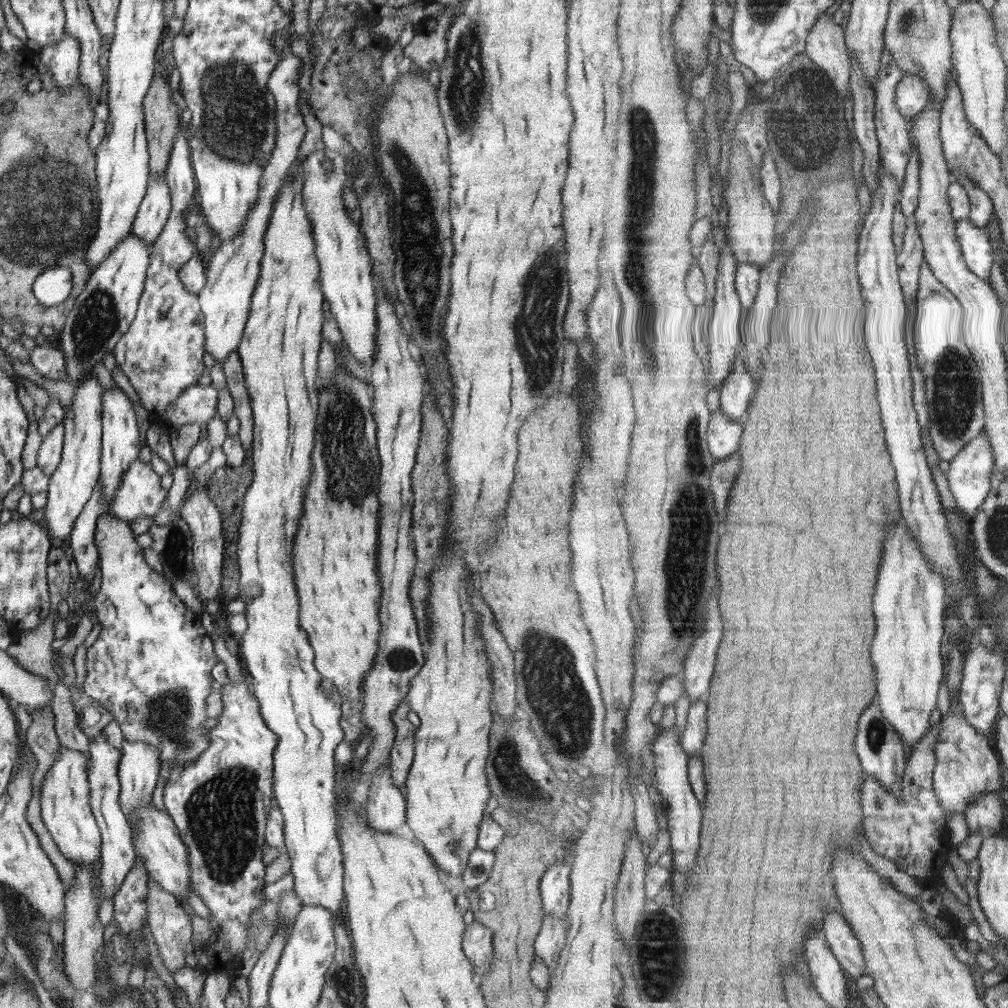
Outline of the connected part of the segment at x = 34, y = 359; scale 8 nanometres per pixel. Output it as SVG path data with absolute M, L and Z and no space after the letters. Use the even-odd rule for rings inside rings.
M40 345L29 352L29 362L38 371L38 374L50 380L65 380L66 366L64 354L57 346Z

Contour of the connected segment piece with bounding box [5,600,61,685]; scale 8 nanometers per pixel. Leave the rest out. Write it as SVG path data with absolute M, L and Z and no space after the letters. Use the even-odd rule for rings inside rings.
M52 600L50 607L49 615L37 627L23 635L14 636L14 640L5 651L12 655L22 668L54 685L61 680L61 674L53 663L54 653L50 645L54 639L56 601Z

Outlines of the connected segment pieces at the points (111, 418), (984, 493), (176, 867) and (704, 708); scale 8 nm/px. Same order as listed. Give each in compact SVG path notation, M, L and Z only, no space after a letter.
M106 383L102 397L101 476L103 499L110 504L122 475L138 459L140 452L140 428L138 428L134 405L120 387L109 387Z
M988 432L978 437L950 462L948 479L950 488L957 499L958 504L967 512L967 514L976 516L981 508L985 506L989 496L993 494L993 476L997 467L997 456L990 441Z
M156 806L138 808L134 815L138 824L138 834L131 837L135 854L143 860L145 869L158 885L174 895L180 903L186 903L186 896L183 895L189 889L193 891L190 884L189 864L187 864L188 849L180 839L175 822Z
M708 699L693 702L688 715L688 723L683 732L683 743L691 756L702 756L702 750L710 738L710 705Z

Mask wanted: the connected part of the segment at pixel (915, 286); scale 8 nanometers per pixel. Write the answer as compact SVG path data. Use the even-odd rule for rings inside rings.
M916 223L909 227L906 244L899 253L901 281L905 288L909 307L918 307L921 292L921 274L927 259L927 248L921 230Z

